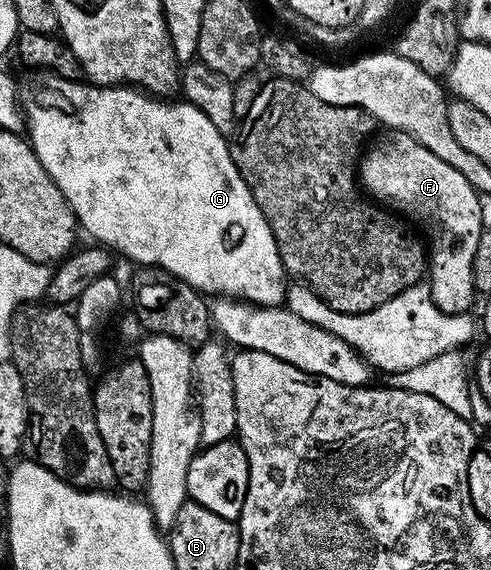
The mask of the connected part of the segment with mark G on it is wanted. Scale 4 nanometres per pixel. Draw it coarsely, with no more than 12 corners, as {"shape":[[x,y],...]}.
{"shape":[[33,70],[26,135],[97,244],[208,297],[286,272],[202,109]]}

